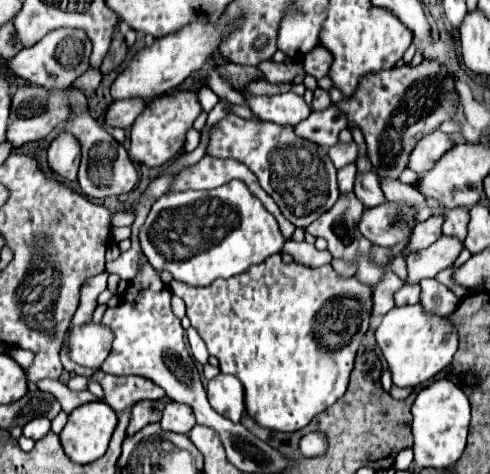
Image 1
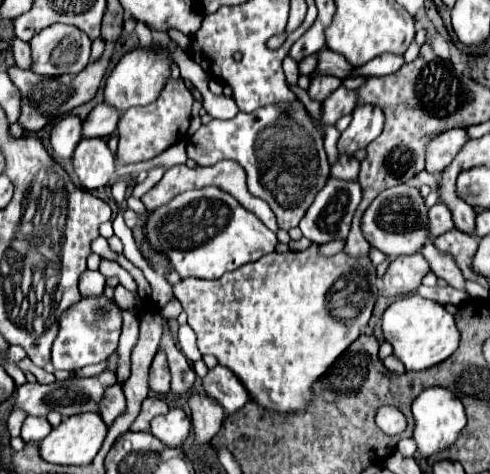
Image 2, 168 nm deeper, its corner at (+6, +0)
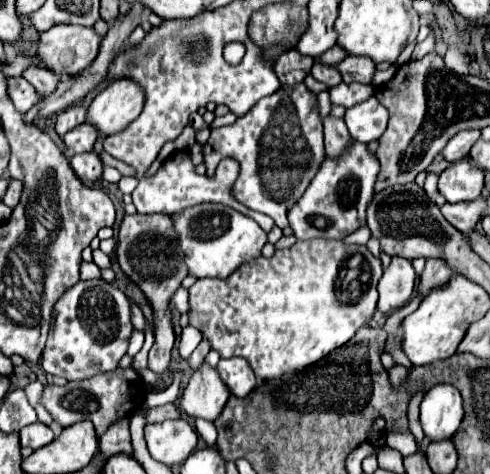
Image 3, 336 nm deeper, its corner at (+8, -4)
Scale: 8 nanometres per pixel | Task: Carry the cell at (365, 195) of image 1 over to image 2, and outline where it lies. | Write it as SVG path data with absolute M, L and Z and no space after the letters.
M340 154L338 160L332 164L334 176L336 178L346 178L346 180L356 180L358 178L358 170L360 170L360 162L354 156L344 156Z

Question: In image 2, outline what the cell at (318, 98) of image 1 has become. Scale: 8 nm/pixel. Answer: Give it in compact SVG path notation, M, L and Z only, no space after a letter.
M316 74L316 76L312 76L312 84L310 84L310 88L308 88L308 94L310 94L312 100L324 102L340 84L342 84L342 80L334 78L334 76Z

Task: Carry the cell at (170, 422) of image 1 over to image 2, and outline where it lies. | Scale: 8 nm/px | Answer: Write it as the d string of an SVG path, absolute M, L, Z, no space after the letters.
M170 408L168 414L164 416L156 416L152 420L150 432L166 446L172 448L180 448L186 438L190 436L190 418L186 416L186 412L182 408Z

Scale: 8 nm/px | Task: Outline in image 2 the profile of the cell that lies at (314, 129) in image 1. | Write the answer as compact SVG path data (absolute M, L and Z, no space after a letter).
M340 86L330 94L330 98L324 100L322 104L322 118L326 124L336 124L336 120L344 114L350 114L358 104L358 94L356 90L348 90Z

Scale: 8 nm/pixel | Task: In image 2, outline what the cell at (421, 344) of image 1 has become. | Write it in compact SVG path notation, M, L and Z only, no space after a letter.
M418 294L402 296L392 302L382 316L382 330L386 342L394 346L394 356L404 362L406 370L426 370L444 362L450 354L454 354L460 340L454 316L448 314L444 304Z

